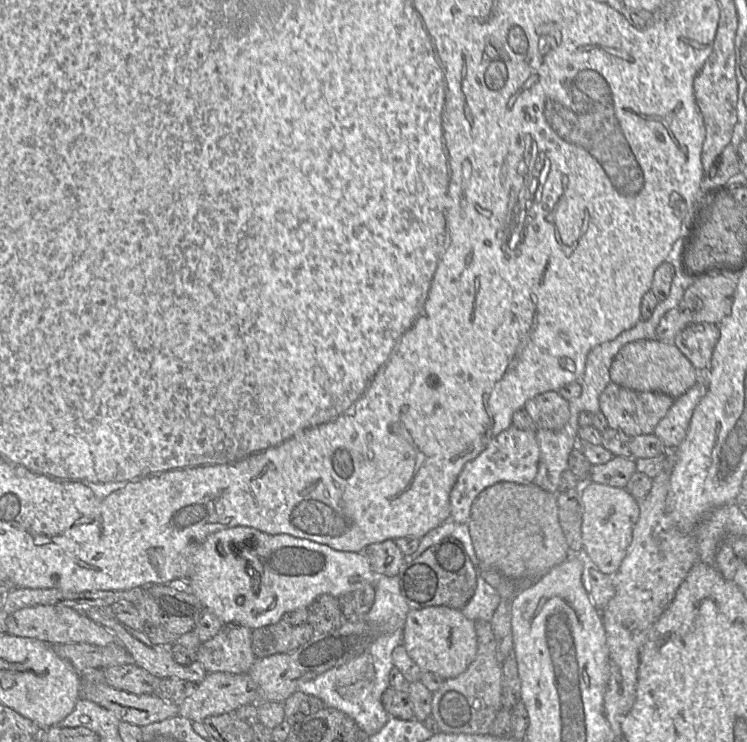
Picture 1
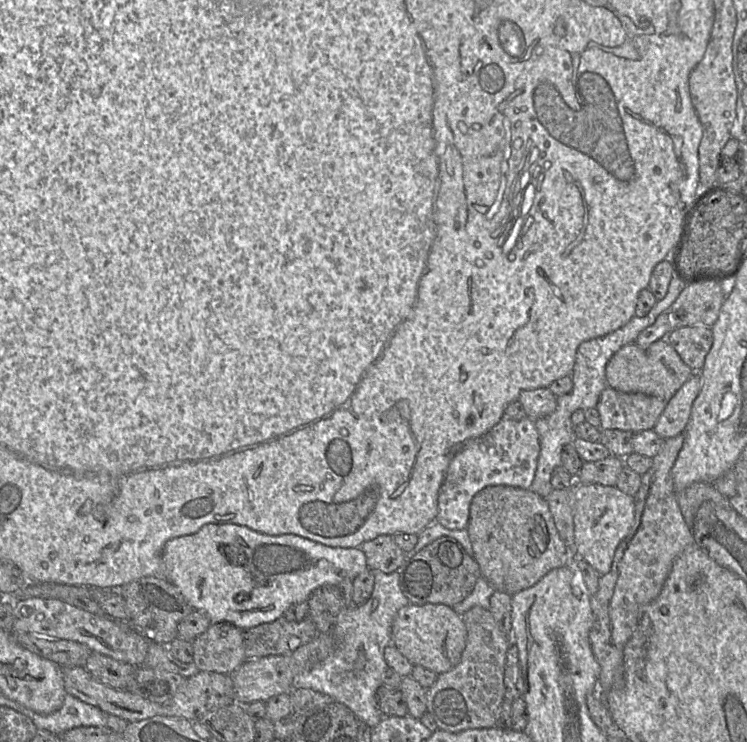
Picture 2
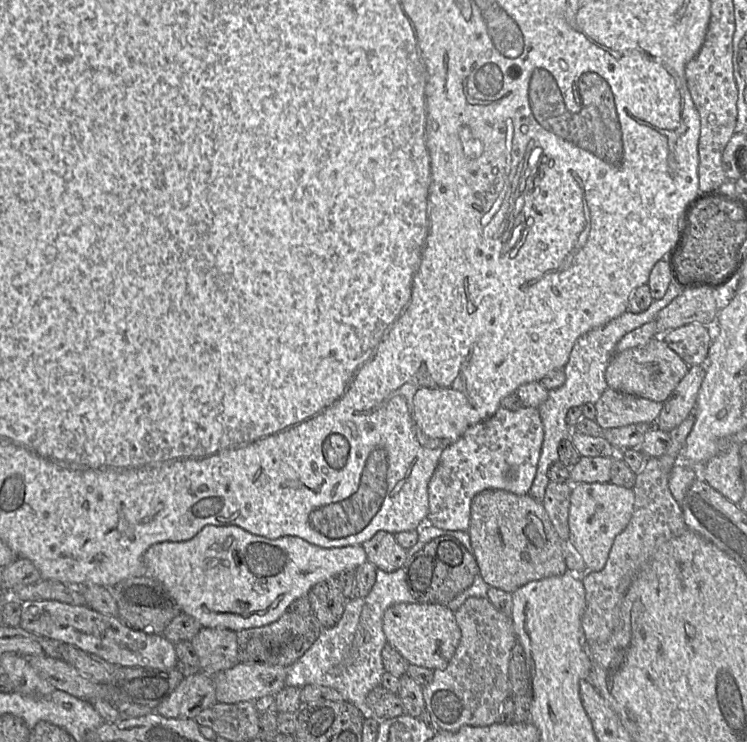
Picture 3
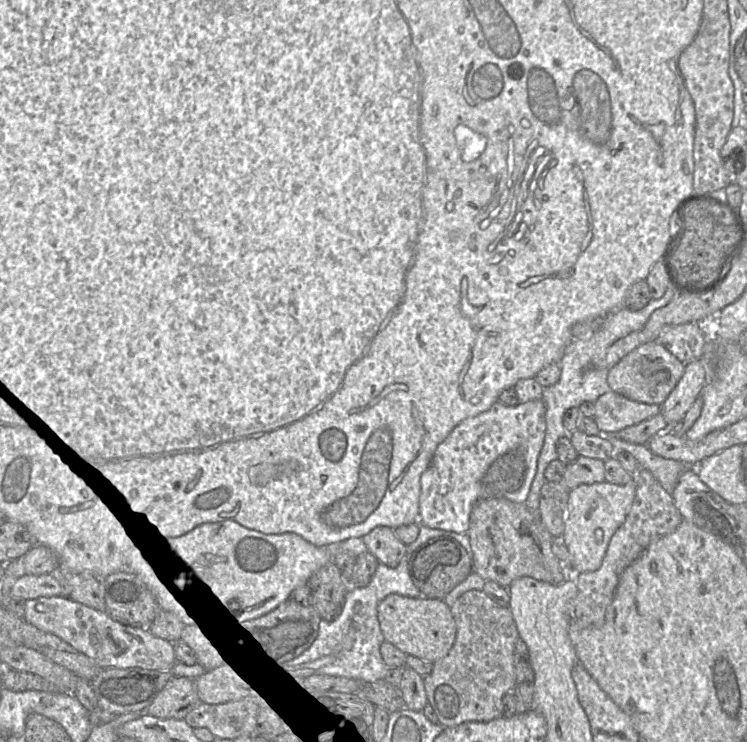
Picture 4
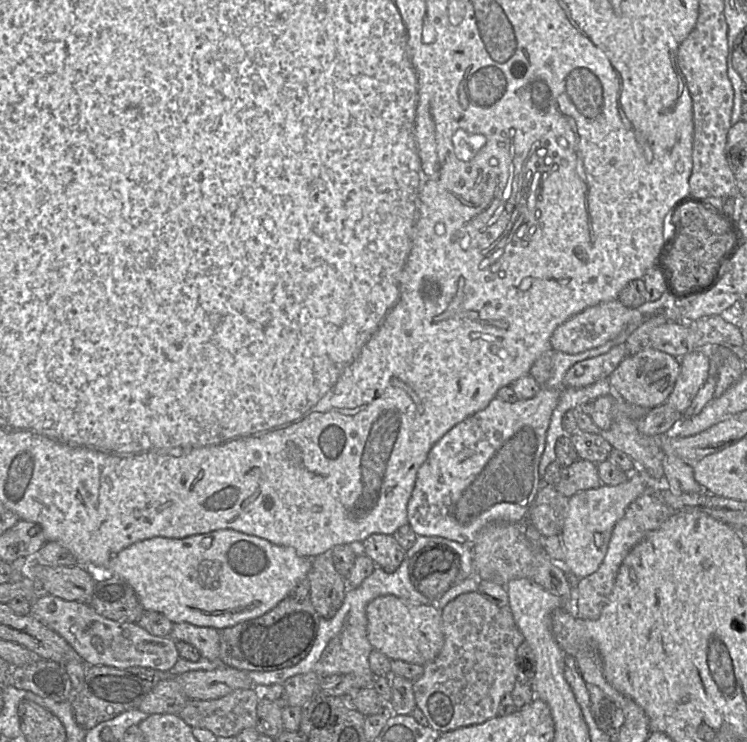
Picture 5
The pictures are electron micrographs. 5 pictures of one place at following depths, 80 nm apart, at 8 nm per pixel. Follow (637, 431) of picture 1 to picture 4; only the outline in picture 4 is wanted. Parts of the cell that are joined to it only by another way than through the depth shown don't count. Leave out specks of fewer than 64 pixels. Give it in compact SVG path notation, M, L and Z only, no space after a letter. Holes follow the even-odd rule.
M611 390L594 402L592 419L601 433L615 434L659 414L660 410L660 405L636 402Z

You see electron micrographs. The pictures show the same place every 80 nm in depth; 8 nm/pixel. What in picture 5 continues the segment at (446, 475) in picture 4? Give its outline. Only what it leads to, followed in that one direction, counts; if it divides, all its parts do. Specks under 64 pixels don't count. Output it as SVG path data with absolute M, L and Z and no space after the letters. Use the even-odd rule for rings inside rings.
M542 386L538 394L530 399L506 402L494 398L485 408L462 420L445 433L431 448L426 461L417 472L414 489L407 504L408 524L413 531L420 536L441 536L461 544L471 545L481 529L491 522L515 523L524 521L530 505L543 484L539 474L539 464L545 448L546 433L551 415L559 402L561 391Z

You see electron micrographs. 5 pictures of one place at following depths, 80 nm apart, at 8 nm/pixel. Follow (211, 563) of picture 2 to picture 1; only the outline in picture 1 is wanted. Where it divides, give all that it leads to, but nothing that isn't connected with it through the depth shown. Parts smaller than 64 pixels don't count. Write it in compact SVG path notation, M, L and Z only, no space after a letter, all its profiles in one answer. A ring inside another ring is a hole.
M235 526L210 534L203 542L192 547L190 550L190 562L191 571L187 580L188 591L199 599L205 610L214 613L224 625L241 625L252 630L278 623L285 613L298 608L308 607L316 597L322 594L329 594L339 598L344 594L354 592L368 583L374 584L375 588L376 574L372 571L369 561L362 552L338 551L308 539L298 538L289 534L267 534L250 526Z

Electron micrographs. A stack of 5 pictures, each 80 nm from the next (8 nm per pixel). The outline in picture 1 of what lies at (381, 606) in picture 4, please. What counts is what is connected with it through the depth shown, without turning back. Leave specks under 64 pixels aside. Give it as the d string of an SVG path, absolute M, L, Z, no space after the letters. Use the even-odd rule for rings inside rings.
M446 606L410 609L403 628L402 644L422 672L431 672L443 679L455 678L463 673L477 654L474 622L464 617L459 609Z

